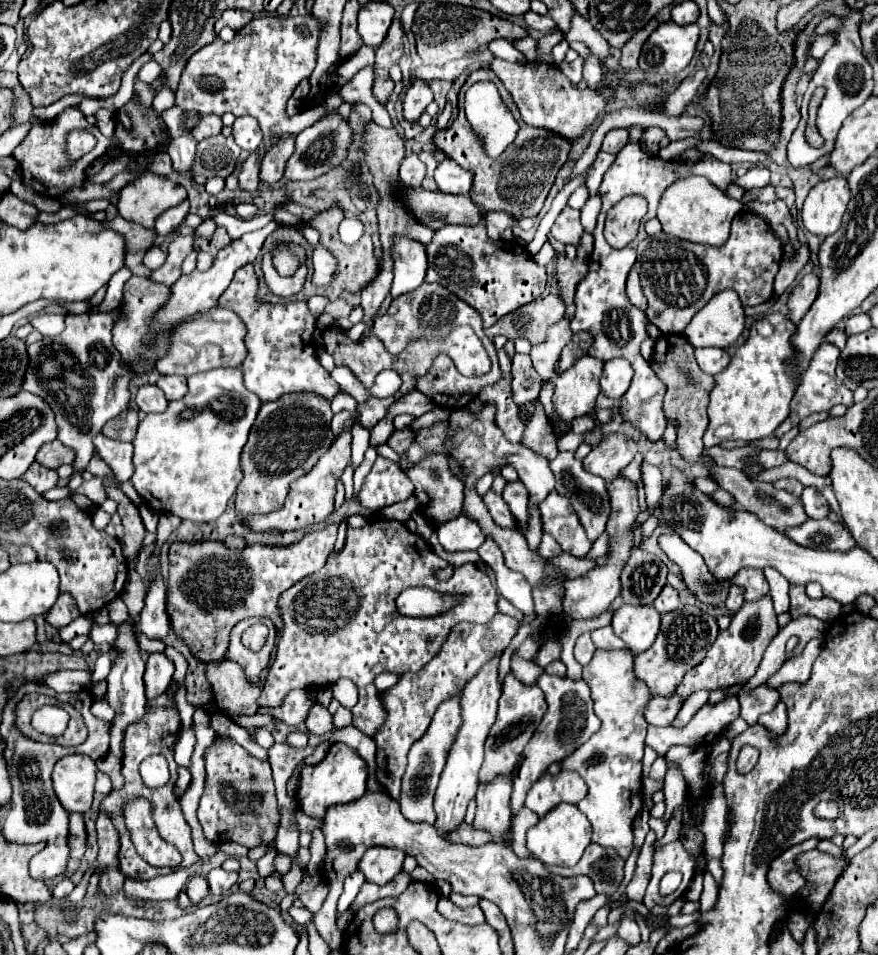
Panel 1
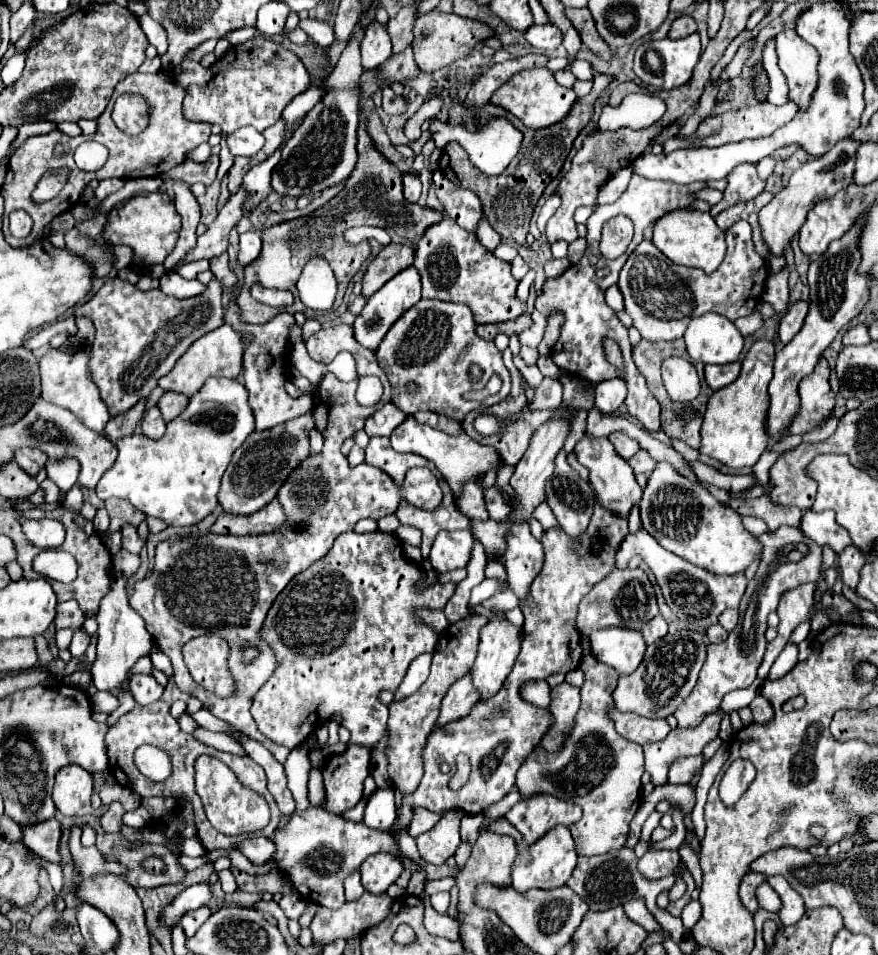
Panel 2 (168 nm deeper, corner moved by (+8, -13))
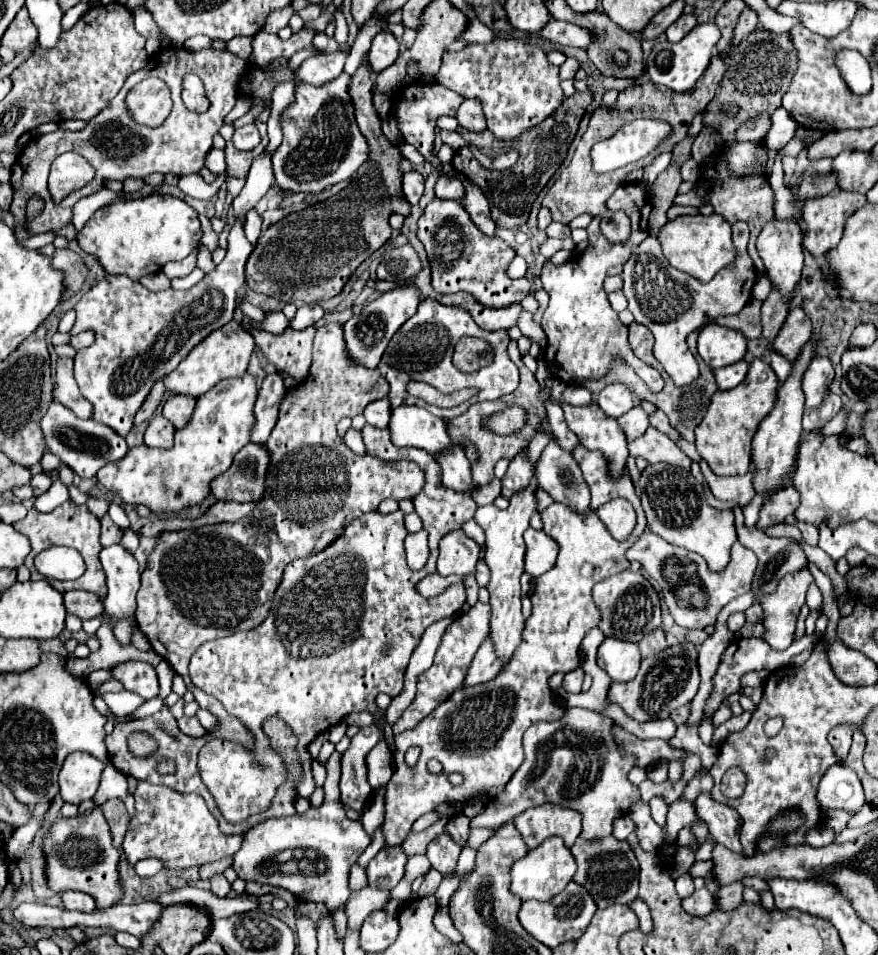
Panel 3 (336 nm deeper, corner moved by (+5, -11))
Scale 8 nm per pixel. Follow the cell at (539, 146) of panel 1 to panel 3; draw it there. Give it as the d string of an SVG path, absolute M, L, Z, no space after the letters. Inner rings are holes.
M587 89L583 93L575 93L573 97L567 97L563 101L563 105L551 117L547 117L541 125L535 125L535 127L527 129L523 135L515 137L513 145L519 149L521 157L519 157L517 165L509 171L491 173L489 169L483 169L483 165L479 165L479 161L473 157L469 147L461 147L455 151L455 157L453 157L455 171L461 173L463 177L467 177L471 183L475 183L479 189L483 189L487 193L487 199L491 205L491 215L493 215L493 221L497 223L497 227L517 231L527 223L533 201L537 199L541 189L547 185L547 181L555 175L555 171L563 165L567 151L575 139L579 121L585 115L585 109L591 105L591 99L593 99L591 89Z

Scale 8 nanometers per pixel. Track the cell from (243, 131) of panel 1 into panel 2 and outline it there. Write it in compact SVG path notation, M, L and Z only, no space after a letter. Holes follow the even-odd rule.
M244 127L228 135L228 147L232 155L252 157L264 147L264 135L254 127Z

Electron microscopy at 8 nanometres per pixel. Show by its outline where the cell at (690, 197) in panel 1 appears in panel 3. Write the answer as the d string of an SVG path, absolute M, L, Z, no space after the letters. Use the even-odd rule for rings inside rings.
M693 215L693 217L677 217L673 221L667 221L663 229L657 235L663 255L667 261L679 269L689 273L691 277L697 277L699 281L707 283L711 281L719 269L729 265L735 257L735 249L731 243L731 227L721 215Z

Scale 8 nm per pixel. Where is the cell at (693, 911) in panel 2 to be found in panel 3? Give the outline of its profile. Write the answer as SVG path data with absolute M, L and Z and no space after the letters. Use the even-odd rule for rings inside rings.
M703 887L699 891L695 891L691 897L683 899L683 909L687 913L691 913L693 917L703 917L703 915L709 915L713 911L713 899L711 899L711 893Z

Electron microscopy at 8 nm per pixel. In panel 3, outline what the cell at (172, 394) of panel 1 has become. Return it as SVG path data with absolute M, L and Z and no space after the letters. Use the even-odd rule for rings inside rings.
M171 395L163 405L163 417L169 419L177 429L183 427L195 409L195 399L187 395Z

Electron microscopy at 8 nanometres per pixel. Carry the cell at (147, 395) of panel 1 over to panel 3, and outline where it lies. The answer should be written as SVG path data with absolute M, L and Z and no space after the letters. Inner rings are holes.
M155 415L145 431L145 445L169 449L173 445L173 433L175 427L171 425L171 421L167 421L163 415Z

